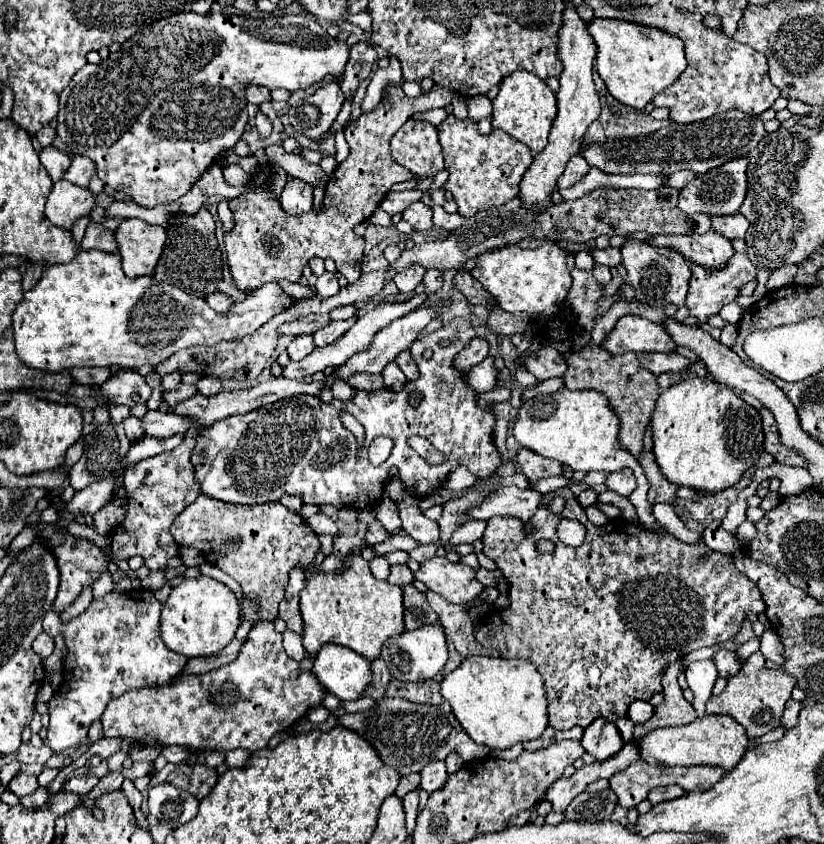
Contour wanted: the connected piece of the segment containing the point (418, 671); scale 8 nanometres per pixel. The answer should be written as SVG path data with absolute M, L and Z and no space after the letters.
M439 623L425 625L415 631L405 631L399 637L391 637L389 641L385 641L383 651L381 651L381 659L387 663L391 677L399 681L413 681L413 683L435 677L443 669L447 657L449 657L447 641L445 641L443 627Z

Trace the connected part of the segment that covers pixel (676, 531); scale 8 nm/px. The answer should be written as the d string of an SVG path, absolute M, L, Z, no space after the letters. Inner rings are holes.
M656 503L653 505L652 514L660 526L679 540L688 544L695 544L702 540L700 533L684 527L684 523L677 517L670 504Z

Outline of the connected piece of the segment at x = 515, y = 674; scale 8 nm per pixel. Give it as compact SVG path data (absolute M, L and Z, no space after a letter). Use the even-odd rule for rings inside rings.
M501 657L463 659L453 673L445 675L441 683L441 695L451 703L453 715L457 717L465 733L469 733L469 737L477 745L485 745L491 749L509 749L517 743L533 741L541 737L541 733L547 729L547 723L549 723L545 681L541 679L535 665L525 659L501 659Z

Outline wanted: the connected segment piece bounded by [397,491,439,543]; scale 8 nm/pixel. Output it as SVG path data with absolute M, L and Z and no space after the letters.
M403 491L401 501L397 503L399 517L403 521L403 529L419 543L433 543L439 539L439 525L437 521L427 519L419 507L417 497L413 497L409 491Z

